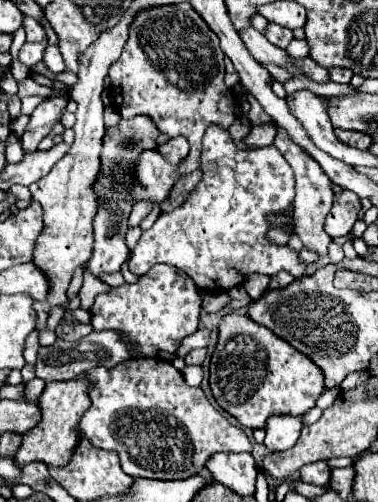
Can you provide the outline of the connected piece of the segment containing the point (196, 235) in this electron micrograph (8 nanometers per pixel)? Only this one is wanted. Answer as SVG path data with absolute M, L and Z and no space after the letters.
M209 126L203 138L201 172L203 172L203 180L199 182L199 186L193 188L189 198L177 210L169 214L161 214L149 230L143 230L137 246L133 248L129 270L137 276L143 276L155 264L169 264L187 272L201 292L227 292L235 286L241 286L243 280L251 274L273 276L285 270L295 278L303 278L307 264L299 258L299 252L289 248L287 244L279 246L271 242L267 236L267 230L271 228L267 216L281 214L285 208L293 204L293 196L295 196L293 170L289 168L281 152L275 146L243 152L235 146L227 130L219 126Z

